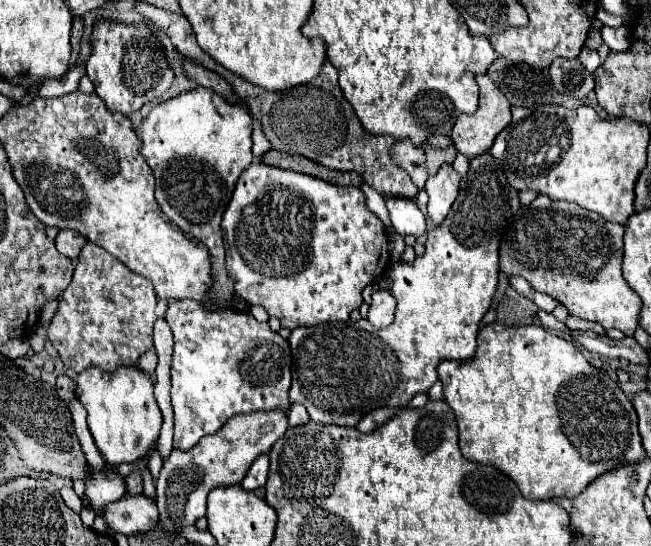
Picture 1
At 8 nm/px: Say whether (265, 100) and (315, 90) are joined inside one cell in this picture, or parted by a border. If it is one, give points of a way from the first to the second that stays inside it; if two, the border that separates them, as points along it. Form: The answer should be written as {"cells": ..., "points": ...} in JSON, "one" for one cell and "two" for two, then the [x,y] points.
{"cells":"one","points":[[290,99]]}

